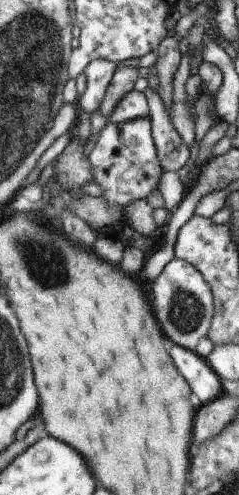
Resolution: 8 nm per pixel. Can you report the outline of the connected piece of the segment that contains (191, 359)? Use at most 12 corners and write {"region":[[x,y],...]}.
{"region":[[170,344],[170,358],[203,404],[223,395],[198,353]]}

